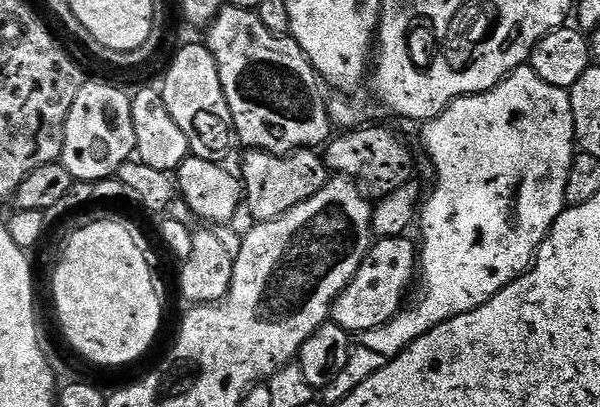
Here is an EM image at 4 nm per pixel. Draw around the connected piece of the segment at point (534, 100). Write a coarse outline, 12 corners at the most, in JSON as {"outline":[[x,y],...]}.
{"outline":[[529,67],[421,126],[398,357],[521,277],[567,208],[567,90]]}

